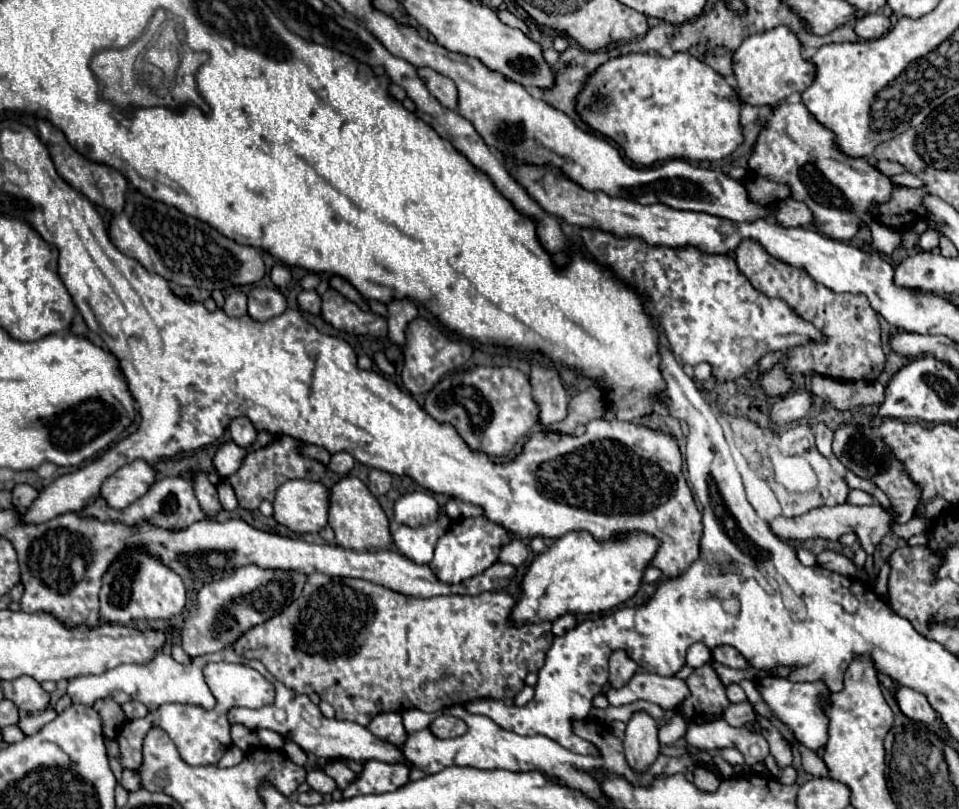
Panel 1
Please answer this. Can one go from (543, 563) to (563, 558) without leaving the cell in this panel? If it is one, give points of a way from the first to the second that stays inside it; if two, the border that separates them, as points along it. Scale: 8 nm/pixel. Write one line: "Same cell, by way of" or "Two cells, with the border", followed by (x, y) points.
Same cell, by way of (553, 560)

